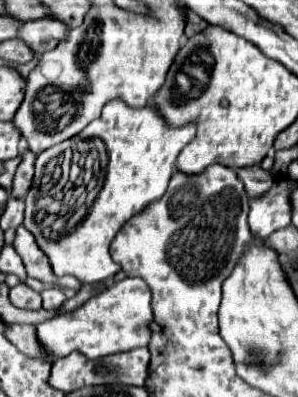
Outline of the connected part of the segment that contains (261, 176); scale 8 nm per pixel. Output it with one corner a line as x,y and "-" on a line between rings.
251,165
247,169
237,169
237,175
243,181
249,197
257,197
259,193
265,193
271,187
271,181
273,181
271,171
261,169
261,165

